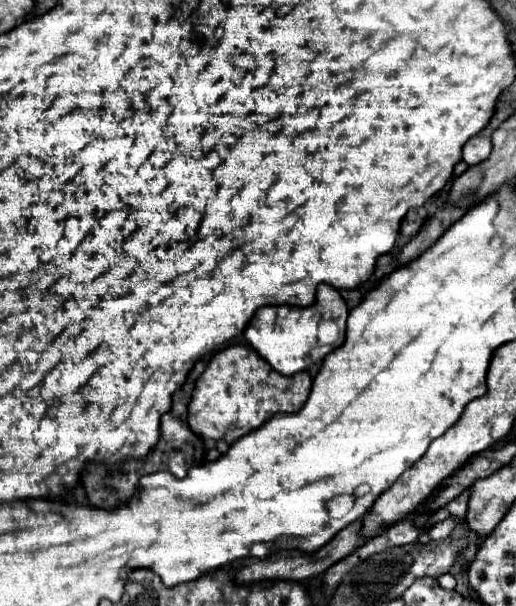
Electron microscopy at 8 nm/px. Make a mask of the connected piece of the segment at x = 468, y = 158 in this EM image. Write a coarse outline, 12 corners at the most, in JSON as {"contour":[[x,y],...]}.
{"contour":[[472,137],[464,145],[468,165],[482,163],[492,151],[490,137]]}

